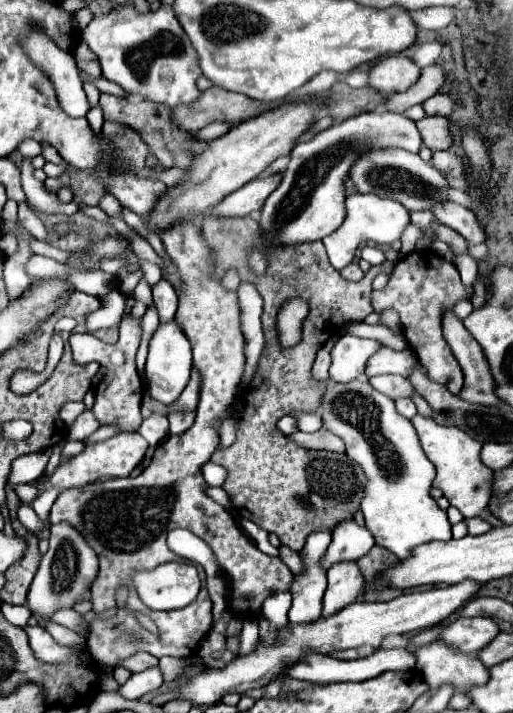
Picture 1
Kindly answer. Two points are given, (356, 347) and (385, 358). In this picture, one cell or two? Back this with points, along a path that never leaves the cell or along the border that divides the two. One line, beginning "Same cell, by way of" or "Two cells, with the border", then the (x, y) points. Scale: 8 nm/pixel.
Two cells, with the border (367, 379), (365, 369), (368, 360), (383, 345)

